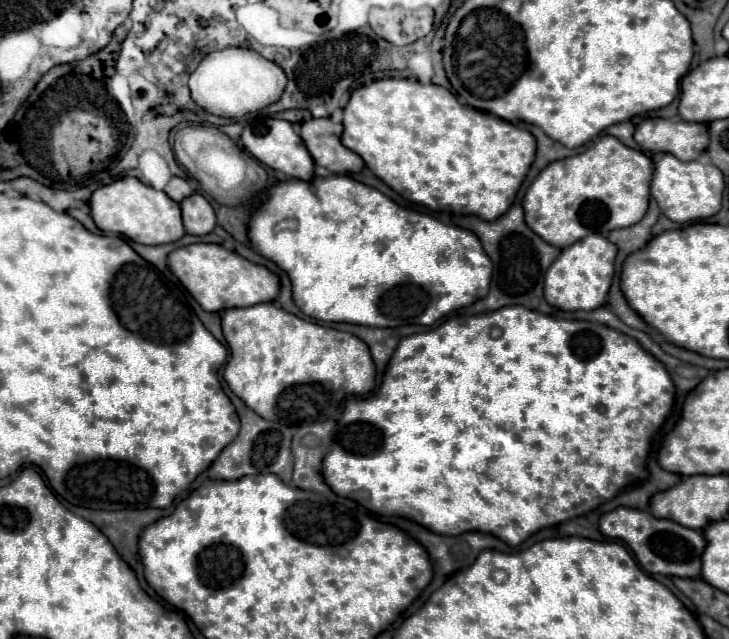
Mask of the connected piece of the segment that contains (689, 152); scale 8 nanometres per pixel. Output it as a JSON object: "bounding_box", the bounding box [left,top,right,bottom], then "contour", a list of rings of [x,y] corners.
{"bounding_box":[634,119,708,159],"contour":[[[644,119],[634,133],[634,141],[652,153],[672,153],[678,159],[698,159],[708,147],[708,127],[704,123],[686,123],[672,119]]]}

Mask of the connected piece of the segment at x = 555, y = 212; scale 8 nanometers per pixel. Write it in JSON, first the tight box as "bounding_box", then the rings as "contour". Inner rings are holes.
{"bounding_box":[522,135,652,249],"contour":[[[604,135],[584,153],[552,161],[538,173],[522,201],[524,219],[538,237],[564,249],[590,233],[608,235],[612,229],[638,223],[648,209],[650,181],[652,161],[642,151]]]}

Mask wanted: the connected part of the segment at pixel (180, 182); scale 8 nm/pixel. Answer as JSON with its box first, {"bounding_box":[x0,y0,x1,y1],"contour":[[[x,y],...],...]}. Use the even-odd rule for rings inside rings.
{"bounding_box":[164,177,192,203],"contour":[[[172,177],[170,183],[164,187],[164,193],[166,193],[172,201],[180,203],[184,197],[192,195],[192,189],[190,189],[190,185],[186,183],[186,179],[182,179],[182,177]]]}

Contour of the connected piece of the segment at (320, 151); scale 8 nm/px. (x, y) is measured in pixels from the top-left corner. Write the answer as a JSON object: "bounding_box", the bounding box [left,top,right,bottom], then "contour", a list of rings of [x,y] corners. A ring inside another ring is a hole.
{"bounding_box":[300,119,364,173],"contour":[[[308,119],[300,125],[300,137],[304,141],[304,145],[308,147],[312,159],[316,165],[326,167],[330,173],[358,173],[364,167],[364,161],[358,153],[346,149],[340,143],[340,135],[342,135],[342,123],[334,123],[332,119]]]}

